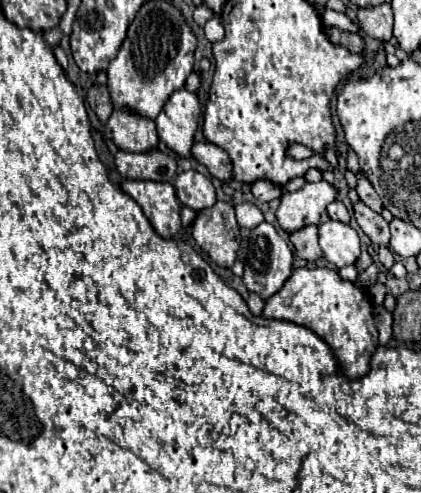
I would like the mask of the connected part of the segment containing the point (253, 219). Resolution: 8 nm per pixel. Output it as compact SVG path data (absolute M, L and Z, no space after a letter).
M238 203L238 205L234 205L234 209L236 209L236 219L238 219L240 227L254 229L256 225L260 225L264 221L262 211L254 203Z

